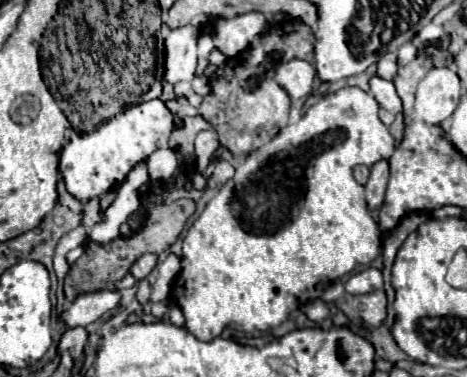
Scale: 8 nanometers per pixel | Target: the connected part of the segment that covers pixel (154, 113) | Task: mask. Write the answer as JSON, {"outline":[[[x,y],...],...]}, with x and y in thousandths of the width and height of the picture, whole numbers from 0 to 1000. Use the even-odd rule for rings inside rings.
{"outline":[[[328,263],[285,279],[225,321],[203,347],[152,369],[126,406],[126,464],[143,512],[178,538],[251,501],[281,443],[289,443],[298,427],[310,427],[332,395],[358,390],[370,342],[375,326],[366,294],[345,263]]]}

